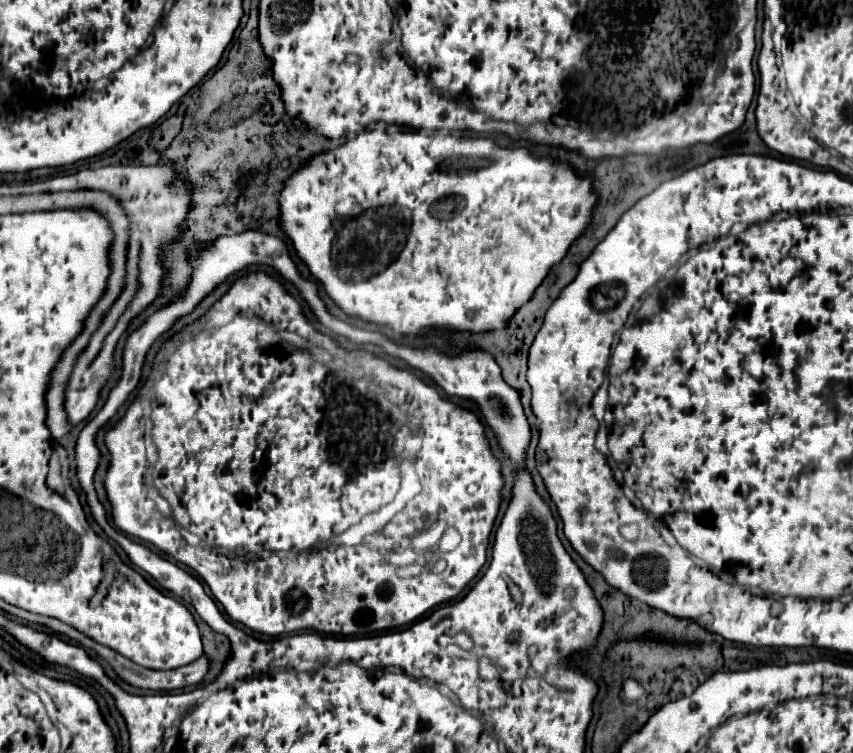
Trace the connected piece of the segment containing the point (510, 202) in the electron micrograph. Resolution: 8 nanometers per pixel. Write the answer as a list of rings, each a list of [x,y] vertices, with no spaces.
[[[419,131],[413,132],[363,132],[355,138],[345,140],[341,146],[315,156],[305,168],[295,172],[279,196],[281,204],[281,228],[289,234],[299,258],[309,266],[311,274],[323,282],[325,290],[349,316],[357,316],[365,322],[389,324],[397,334],[417,336],[425,334],[429,328],[453,328],[469,332],[487,332],[503,328],[505,322],[523,306],[537,284],[547,276],[553,264],[563,260],[571,242],[587,228],[591,220],[591,210],[597,196],[591,194],[591,182],[587,178],[575,176],[567,164],[557,164],[553,160],[537,160],[525,148],[511,146],[499,148],[487,138],[455,138],[437,136]]]

